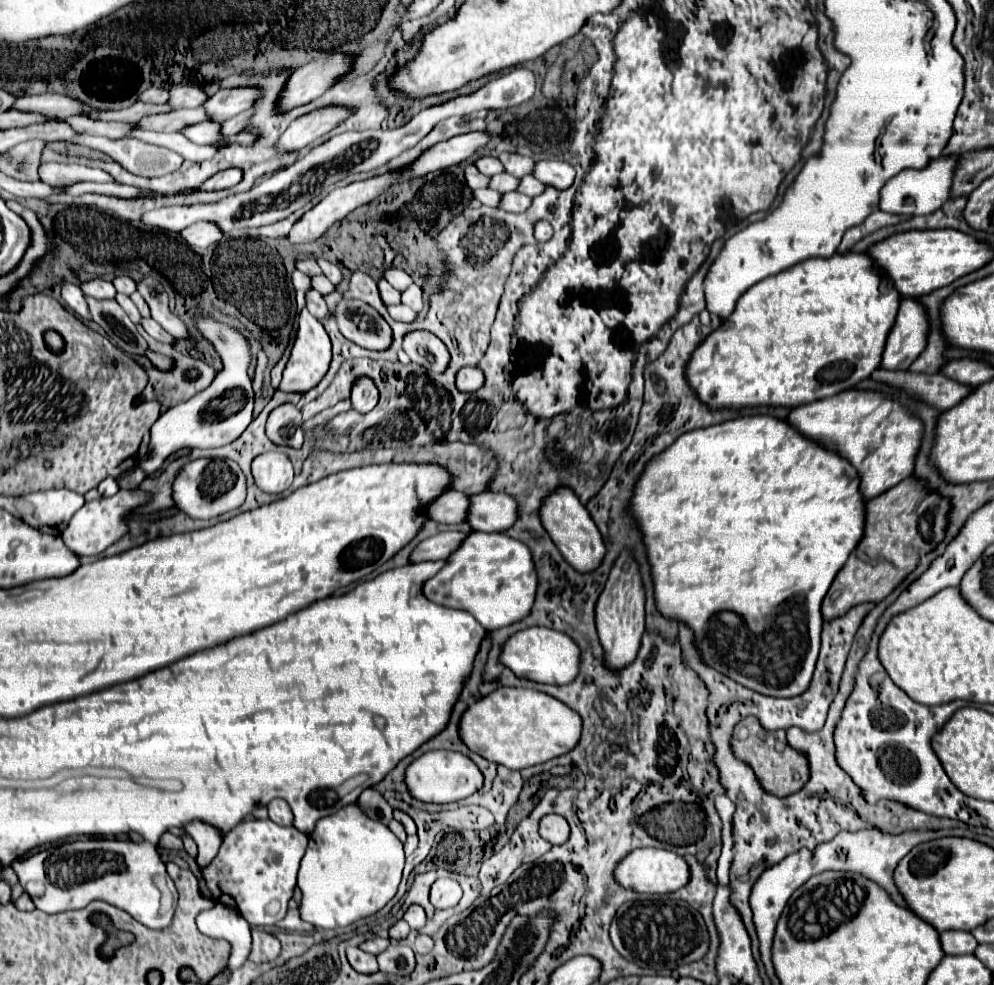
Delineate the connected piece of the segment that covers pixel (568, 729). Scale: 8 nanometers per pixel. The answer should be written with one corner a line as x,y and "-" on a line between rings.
497,688
469,704
459,720
461,742
481,758
511,770
529,768
575,748
581,718
557,698
529,688

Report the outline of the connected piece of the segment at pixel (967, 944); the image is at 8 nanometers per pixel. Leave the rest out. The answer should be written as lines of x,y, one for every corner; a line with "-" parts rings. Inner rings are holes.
957,930
941,932
939,940
943,944
941,948
945,954
973,954
973,950
977,948
977,942
975,938
971,938
969,932
957,932

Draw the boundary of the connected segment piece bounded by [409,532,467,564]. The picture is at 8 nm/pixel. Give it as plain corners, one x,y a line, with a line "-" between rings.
441,532
431,538
425,538
415,546
415,550
409,556
409,562
425,562
425,560
445,560
465,538
463,532

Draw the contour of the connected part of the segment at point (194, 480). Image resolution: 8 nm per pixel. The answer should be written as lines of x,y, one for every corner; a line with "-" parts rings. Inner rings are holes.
197,458
187,462
173,480
173,502
191,518
217,518
225,512
237,510
245,502
245,474
233,460
225,458

